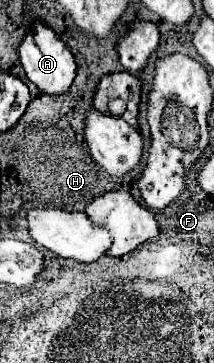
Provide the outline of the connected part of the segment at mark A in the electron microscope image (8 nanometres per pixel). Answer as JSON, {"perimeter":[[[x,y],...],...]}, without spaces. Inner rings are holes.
{"perimeter":[[[35,21],[33,29],[27,31],[27,35],[23,39],[25,41],[21,41],[21,45],[19,45],[19,61],[21,61],[29,81],[33,81],[43,93],[49,93],[49,95],[65,93],[65,89],[69,89],[69,85],[73,83],[73,77],[77,71],[77,65],[73,61],[71,51],[67,49],[67,45],[43,21]]]}

